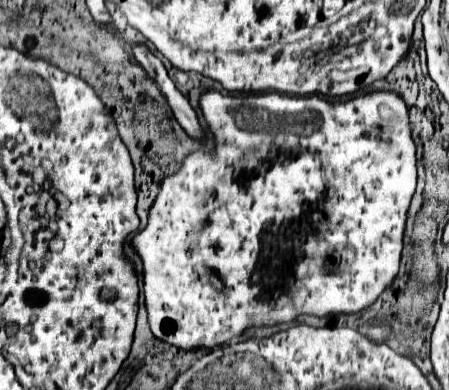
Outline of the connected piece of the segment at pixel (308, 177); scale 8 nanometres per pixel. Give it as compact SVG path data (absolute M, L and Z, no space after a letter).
M207 91L199 99L203 117L209 131L215 137L217 149L213 153L197 151L191 153L183 167L171 177L161 181L161 191L149 213L149 223L145 229L135 233L133 247L143 259L143 279L145 279L145 305L149 313L151 333L169 341L181 349L193 347L215 347L227 343L231 337L239 337L251 325L277 325L295 319L301 313L311 313L317 317L337 315L337 313L357 313L383 293L391 285L399 271L399 259L403 249L403 229L405 215L415 193L417 183L417 159L415 143L411 139L409 113L405 101L397 93L375 91L369 95L355 97L351 101L327 101L317 95L313 97L291 97L281 93L263 95L221 95L219 91Z

